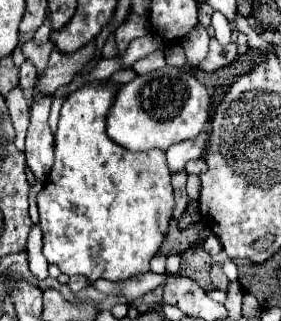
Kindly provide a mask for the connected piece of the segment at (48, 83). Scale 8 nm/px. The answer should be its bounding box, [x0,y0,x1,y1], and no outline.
[41,41,95,95]

